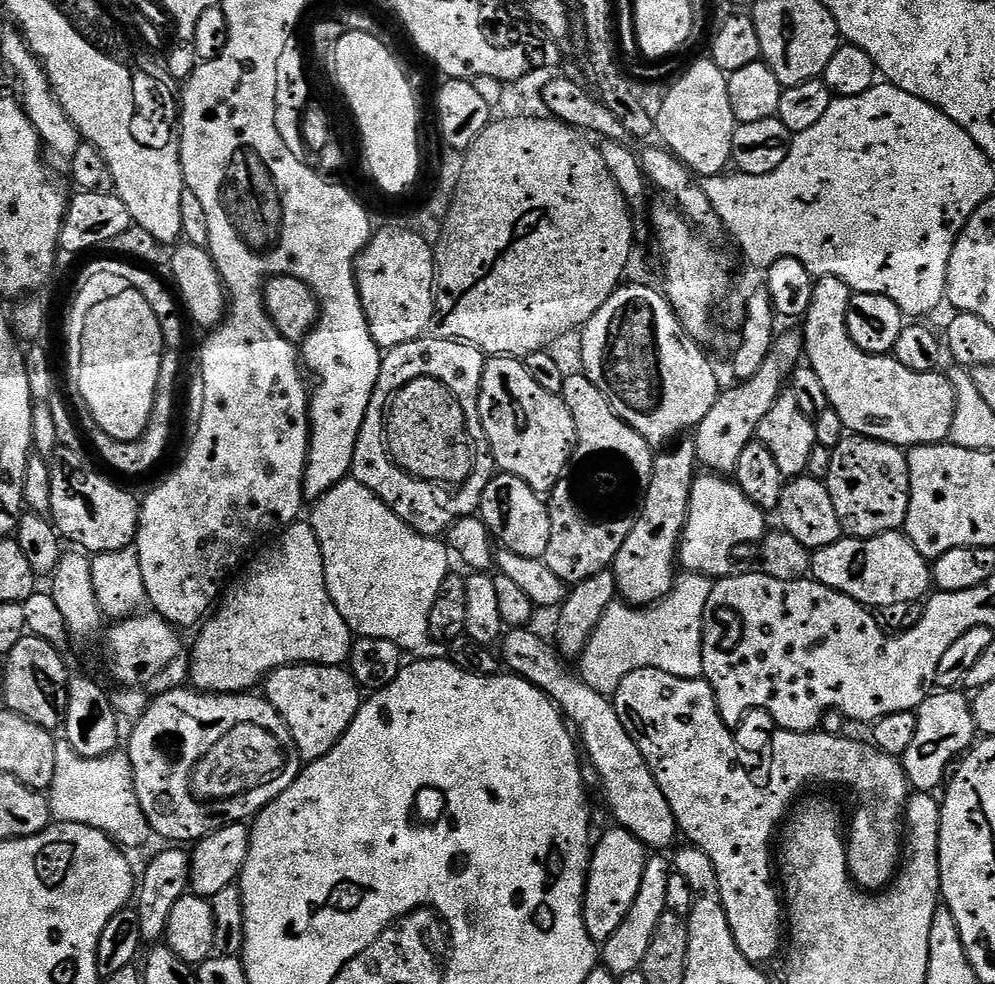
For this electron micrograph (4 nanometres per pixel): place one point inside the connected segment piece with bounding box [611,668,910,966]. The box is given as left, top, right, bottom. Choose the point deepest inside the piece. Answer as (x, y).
(676, 723)

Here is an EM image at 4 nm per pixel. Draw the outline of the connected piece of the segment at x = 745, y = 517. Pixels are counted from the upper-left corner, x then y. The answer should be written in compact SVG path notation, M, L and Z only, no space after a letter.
M700 474L692 483L688 499L688 517L680 535L678 564L684 572L723 578L733 575L734 550L738 546L756 546L766 535L766 514L731 479L720 474Z

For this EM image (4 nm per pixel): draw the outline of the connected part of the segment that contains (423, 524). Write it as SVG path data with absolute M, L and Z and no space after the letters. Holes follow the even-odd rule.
M425 334L418 340L402 342L402 346L387 349L380 358L380 373L374 386L374 394L370 398L370 406L364 419L367 427L358 430L361 442L372 435L372 448L357 446L354 450L351 479L362 482L366 490L370 490L383 502L406 526L410 526L423 536L443 537L448 527L463 516L475 516L480 511L484 485L494 475L494 461L488 439L480 417L480 387L484 373L486 357L473 344L465 344L462 340L443 340L434 334ZM416 378L434 378L448 388L454 399L462 406L465 415L465 426L472 447L472 475L455 490L451 487L437 484L434 481L420 480L399 468L388 455L385 444L385 413L389 401L396 389L406 386Z

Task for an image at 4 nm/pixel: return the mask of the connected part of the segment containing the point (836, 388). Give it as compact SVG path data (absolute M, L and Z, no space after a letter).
M819 277L814 283L814 294L810 298L810 310L802 318L804 334L804 356L816 375L815 383L825 391L828 407L842 418L845 429L853 436L865 436L894 444L905 450L917 444L942 444L952 435L956 391L950 386L947 375L939 371L915 372L906 370L891 354L875 356L863 352L850 338L846 326L846 314L852 304L854 293L842 282L842 278Z

